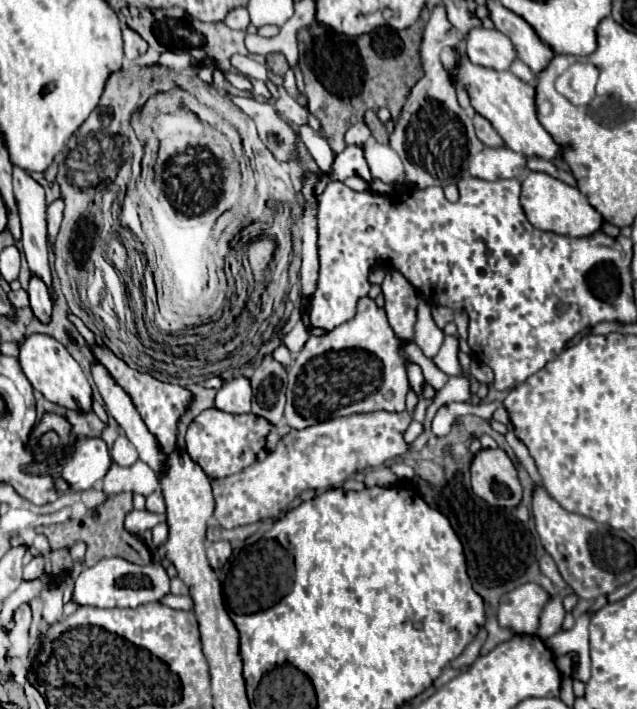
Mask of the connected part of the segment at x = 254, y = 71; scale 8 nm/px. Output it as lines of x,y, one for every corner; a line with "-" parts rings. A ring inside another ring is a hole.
236,54
236,56
230,58
230,62
232,62
232,66
234,66
242,76
246,76
246,78
256,78
256,80
264,80
264,82
268,80
268,70
266,70
266,66
260,64
260,62
254,62
254,60
248,58
248,56

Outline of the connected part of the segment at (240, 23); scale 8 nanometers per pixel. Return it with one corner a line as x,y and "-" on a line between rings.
234,8
232,12
228,12
228,16
224,18
224,24
228,24
234,30
246,30
250,24
250,14
246,8

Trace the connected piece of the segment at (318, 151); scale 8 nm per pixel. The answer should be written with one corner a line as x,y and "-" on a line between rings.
308,124
298,126
298,132
300,132
302,142
306,144
310,156
316,160
318,168
320,168
322,172
330,172
330,166
332,166
334,154
332,154
332,150
330,150
328,142
326,142
322,136
318,136

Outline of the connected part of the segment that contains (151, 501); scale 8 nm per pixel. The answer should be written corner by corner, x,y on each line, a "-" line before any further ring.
160,490
152,492
152,494
146,498
146,510
158,512
158,514
164,512
164,496
160,496

